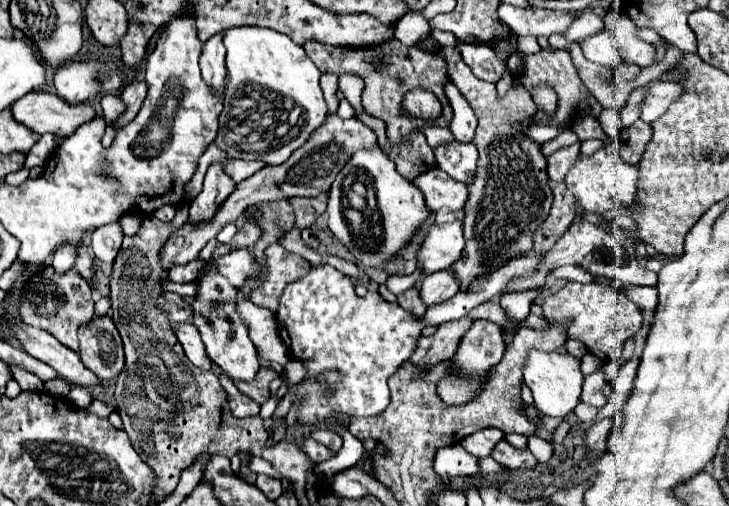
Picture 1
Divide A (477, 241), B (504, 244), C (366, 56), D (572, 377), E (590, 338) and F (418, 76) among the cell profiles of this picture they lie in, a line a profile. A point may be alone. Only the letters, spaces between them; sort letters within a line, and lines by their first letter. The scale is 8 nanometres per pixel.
A B
C F
D
E

